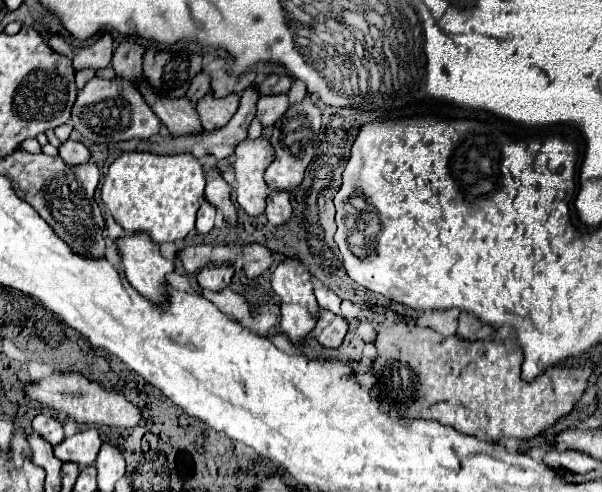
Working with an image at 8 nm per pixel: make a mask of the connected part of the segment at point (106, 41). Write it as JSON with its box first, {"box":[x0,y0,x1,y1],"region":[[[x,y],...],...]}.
{"box":[48,34,114,70],"region":[[[52,34],[48,38],[50,48],[70,56],[76,70],[80,70],[80,68],[96,68],[96,70],[106,68],[112,60],[114,40],[112,40],[110,34],[92,38],[88,44],[82,44],[82,46],[76,46],[76,44],[70,44],[70,42],[72,40],[64,38],[62,34]]]}

